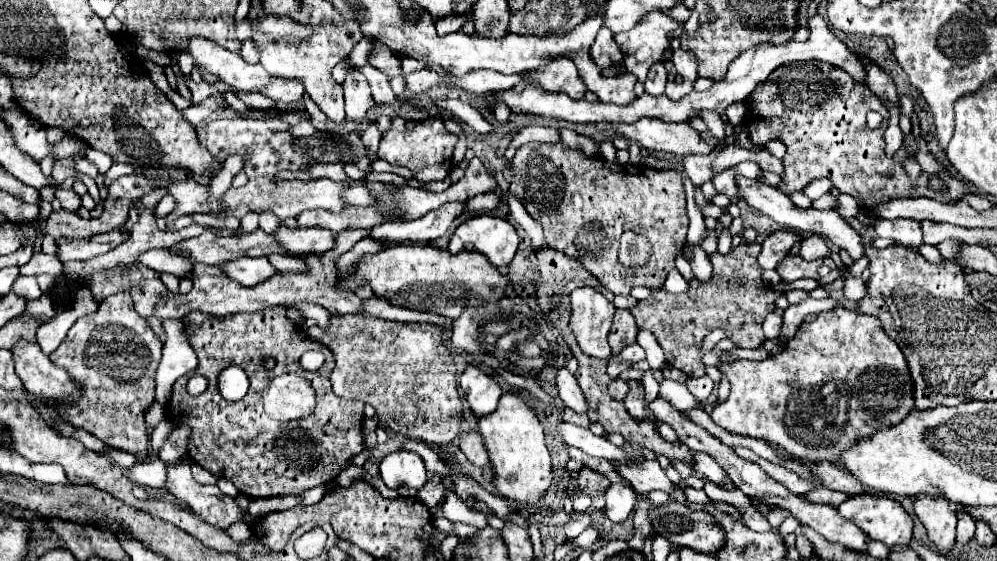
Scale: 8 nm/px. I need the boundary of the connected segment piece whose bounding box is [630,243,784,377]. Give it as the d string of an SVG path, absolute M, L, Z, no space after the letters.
M740 243L726 255L714 251L708 255L713 265L710 282L703 284L693 277L689 280L690 287L686 293L672 295L664 289L658 289L652 291L648 299L638 301L638 305L630 309L630 313L636 317L638 327L648 329L656 335L666 363L689 377L704 376L706 372L704 363L700 361L700 348L712 329L722 329L736 347L760 347L764 343L766 337L762 331L762 323L766 315L774 311L774 301L784 293L774 291L762 281L762 267L756 261L758 253L760 245L756 243Z

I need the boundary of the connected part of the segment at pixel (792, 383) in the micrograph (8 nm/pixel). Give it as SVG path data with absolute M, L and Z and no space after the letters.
M844 307L824 311L812 323L802 323L796 337L776 357L720 365L732 389L730 397L714 407L710 419L728 433L772 441L792 457L808 457L808 461L828 459L840 465L840 453L854 445L856 439L888 429L888 425L900 423L912 411L912 377L900 347L886 337L876 317L858 315Z

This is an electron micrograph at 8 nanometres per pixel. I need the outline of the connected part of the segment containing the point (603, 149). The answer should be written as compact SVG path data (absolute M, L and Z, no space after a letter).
M597 141L596 143L598 143L600 154L603 156L604 159L611 163L617 163L617 150L612 143L608 141Z

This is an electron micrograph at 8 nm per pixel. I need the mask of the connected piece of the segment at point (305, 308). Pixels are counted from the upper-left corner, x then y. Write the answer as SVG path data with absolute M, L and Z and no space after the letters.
M296 303L296 305L292 305L292 307L294 307L296 311L302 311L304 317L314 317L320 327L324 327L324 325L328 323L330 313L328 313L322 305L318 305L318 303Z

